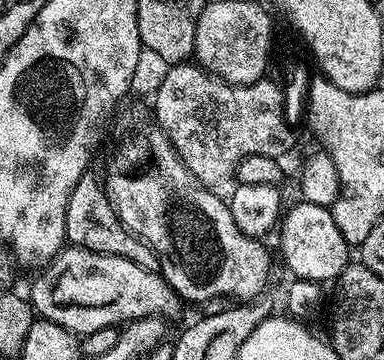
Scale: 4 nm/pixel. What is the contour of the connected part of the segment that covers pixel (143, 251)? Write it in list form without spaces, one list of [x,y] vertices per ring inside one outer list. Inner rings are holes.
[[[84,174],[73,186],[73,194],[69,194],[69,206],[65,210],[66,243],[76,248],[93,250],[110,256],[129,258],[129,262],[137,262],[150,272],[159,272],[159,259],[148,244],[142,244],[136,236],[128,232],[127,227],[119,221],[109,198],[103,193],[102,183],[91,184],[90,175]]]

